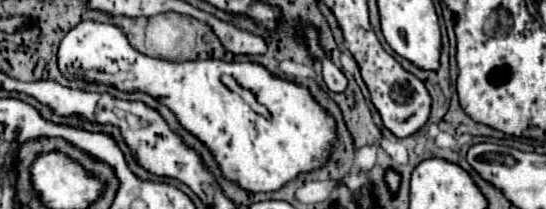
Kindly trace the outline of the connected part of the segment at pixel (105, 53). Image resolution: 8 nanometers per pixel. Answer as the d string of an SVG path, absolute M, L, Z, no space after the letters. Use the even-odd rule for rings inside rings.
M82 21L76 29L72 29L60 43L58 49L58 69L66 79L84 79L90 83L100 83L108 87L116 87L122 93L134 93L142 91L158 101L162 101L178 119L178 123L190 131L198 141L202 141L210 153L214 155L214 161L218 163L222 175L236 183L240 189L258 193L258 191L276 191L278 187L292 181L298 173L308 171L308 167L322 167L330 155L330 147L336 139L334 133L334 119L314 101L310 91L302 85L276 79L272 77L262 65L256 63L226 63L226 61L186 61L186 63L170 63L162 59L154 59L148 55L138 53L128 45L128 39L124 33L120 33L116 25L108 23L94 23L94 21ZM220 75L232 75L242 87L250 89L258 103L266 105L270 109L272 119L264 119L256 115L236 93L232 93L222 81Z

